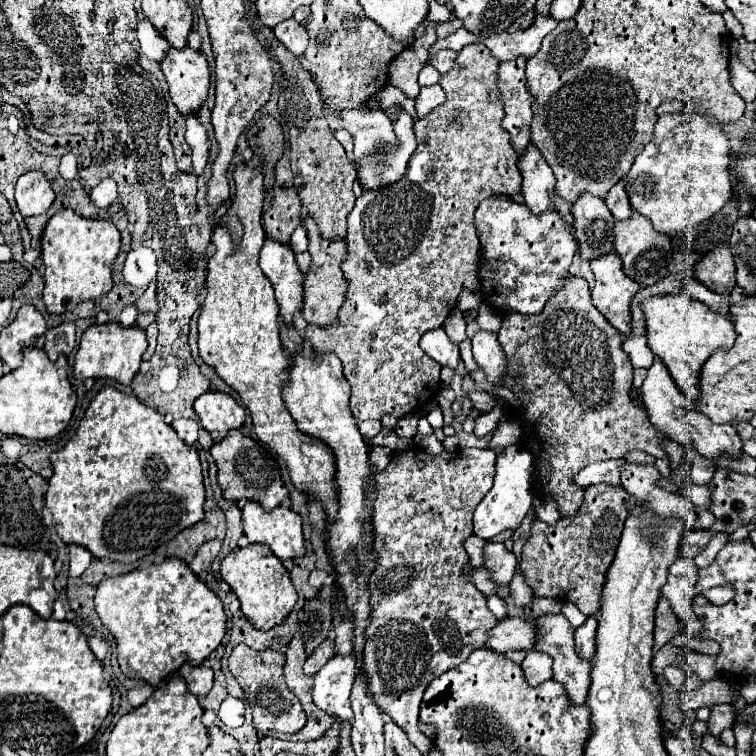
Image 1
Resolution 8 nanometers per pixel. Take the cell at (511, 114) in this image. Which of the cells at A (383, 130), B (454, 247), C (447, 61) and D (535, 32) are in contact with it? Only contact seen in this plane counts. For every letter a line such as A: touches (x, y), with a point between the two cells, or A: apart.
A: apart
B: touches (504, 111)
C: apart
D: touches (515, 58)

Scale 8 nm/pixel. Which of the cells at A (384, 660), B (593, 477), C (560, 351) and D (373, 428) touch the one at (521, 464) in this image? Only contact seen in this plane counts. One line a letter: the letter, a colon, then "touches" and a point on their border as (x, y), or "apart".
A: touches (484, 495)
B: apart
C: touches (532, 465)
D: apart

